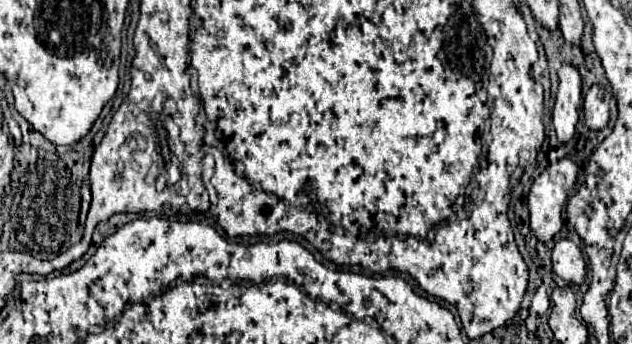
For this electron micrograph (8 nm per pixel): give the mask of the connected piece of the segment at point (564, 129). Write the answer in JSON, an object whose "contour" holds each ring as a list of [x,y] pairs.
{"contour":[[[563,65],[559,69],[559,91],[553,107],[553,127],[557,131],[559,143],[567,143],[575,135],[575,125],[583,109],[581,77],[573,65]]]}

